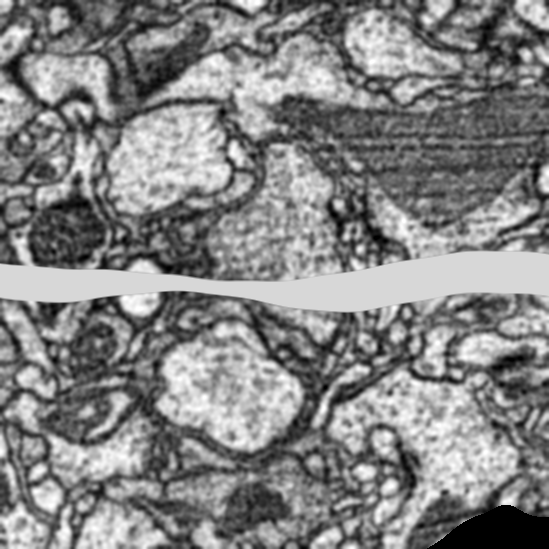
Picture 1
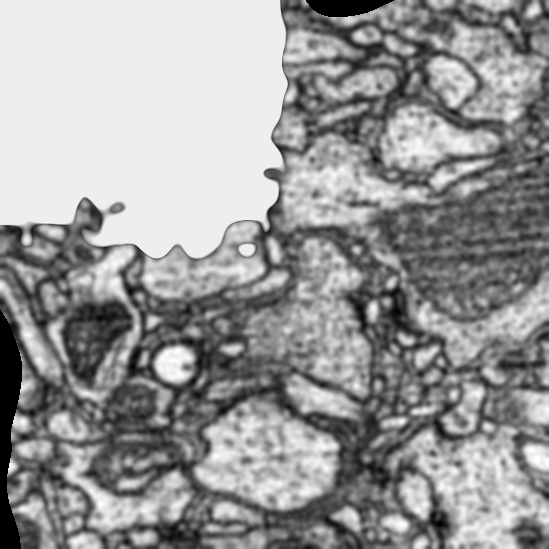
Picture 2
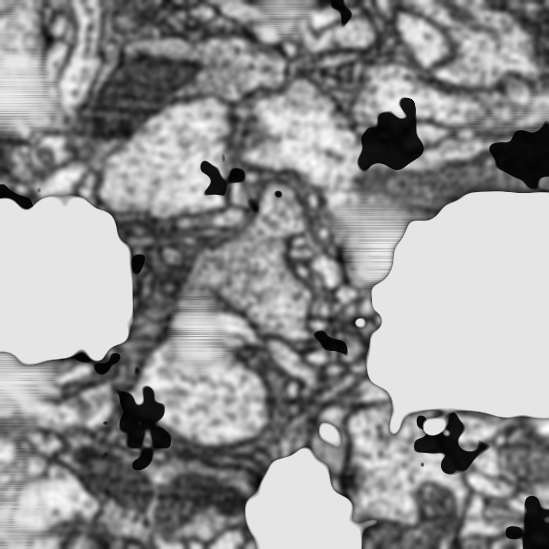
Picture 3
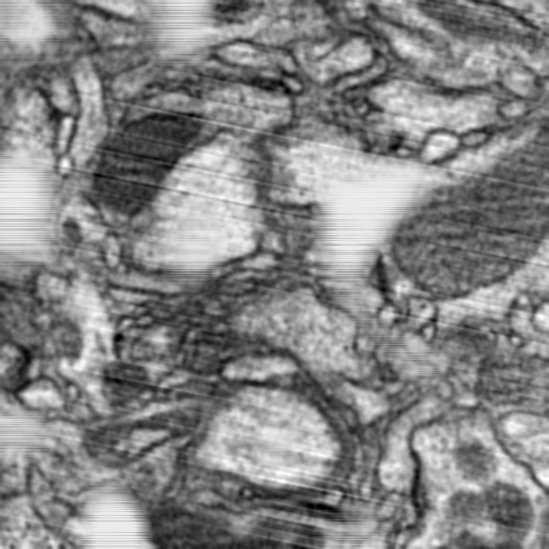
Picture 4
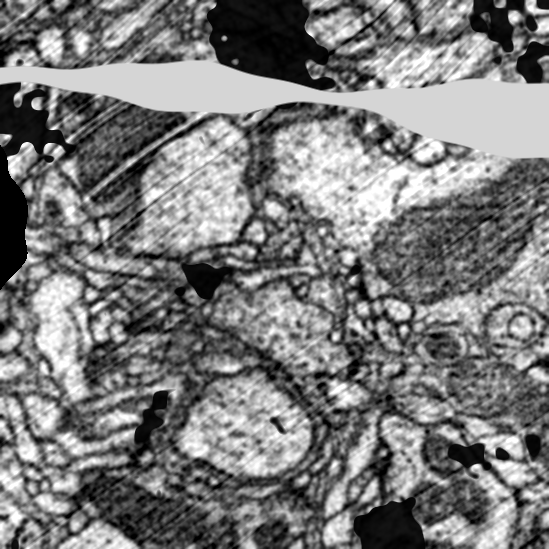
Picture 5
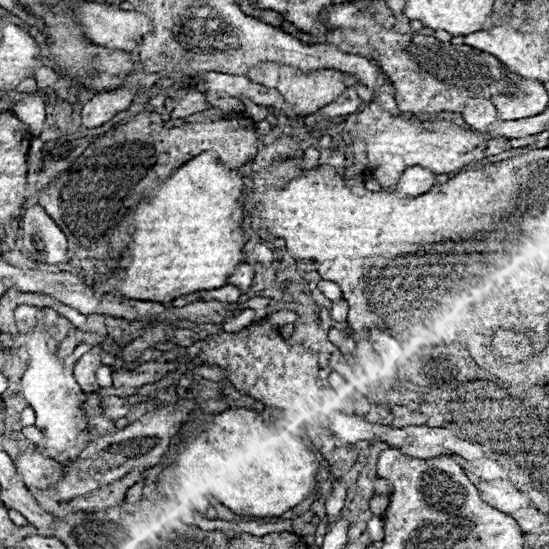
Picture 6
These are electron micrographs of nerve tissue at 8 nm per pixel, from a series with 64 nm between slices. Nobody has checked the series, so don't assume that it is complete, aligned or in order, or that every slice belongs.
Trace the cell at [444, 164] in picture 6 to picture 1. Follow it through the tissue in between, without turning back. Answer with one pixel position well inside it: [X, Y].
[378, 45]

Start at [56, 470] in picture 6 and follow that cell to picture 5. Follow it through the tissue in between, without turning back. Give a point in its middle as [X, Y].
[44, 416]

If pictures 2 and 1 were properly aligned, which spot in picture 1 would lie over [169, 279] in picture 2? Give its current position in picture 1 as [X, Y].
[137, 190]

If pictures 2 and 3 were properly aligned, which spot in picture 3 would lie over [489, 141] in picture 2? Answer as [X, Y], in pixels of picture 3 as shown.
[460, 111]

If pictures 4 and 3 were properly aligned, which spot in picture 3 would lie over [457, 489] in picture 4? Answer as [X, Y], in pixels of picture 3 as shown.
[385, 477]

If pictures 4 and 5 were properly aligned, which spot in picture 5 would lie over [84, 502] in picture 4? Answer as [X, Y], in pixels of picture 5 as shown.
[50, 480]

